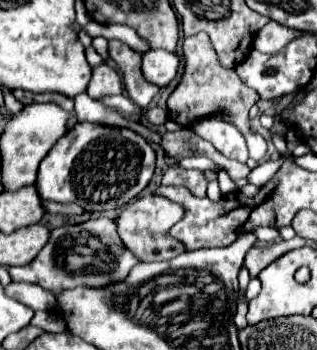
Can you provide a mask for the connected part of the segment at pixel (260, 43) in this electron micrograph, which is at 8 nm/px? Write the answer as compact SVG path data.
M269 22L265 28L261 28L255 36L255 48L263 54L277 54L289 40L293 40L293 36L297 36L301 32L285 28L277 22Z

